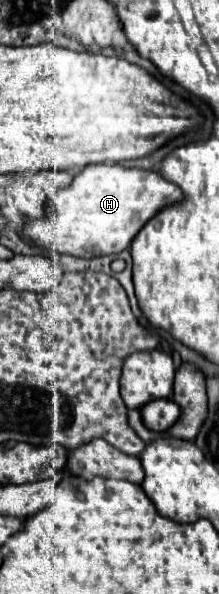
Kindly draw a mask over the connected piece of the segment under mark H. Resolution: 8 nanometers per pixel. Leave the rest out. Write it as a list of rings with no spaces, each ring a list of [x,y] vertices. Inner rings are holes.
[[[89,165],[69,187],[59,189],[51,199],[53,213],[43,219],[27,219],[23,237],[47,253],[67,253],[73,257],[103,257],[121,253],[139,233],[139,229],[163,207],[179,203],[183,191],[157,171],[145,171],[123,165]]]

